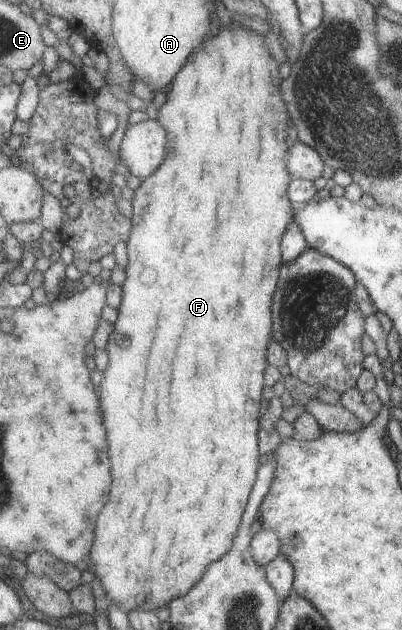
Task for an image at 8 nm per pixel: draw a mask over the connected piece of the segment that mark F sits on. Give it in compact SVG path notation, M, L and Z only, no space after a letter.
M230 17L231 25L221 26L219 33L210 37L207 41L204 40L199 46L198 51L191 54L191 58L187 59L187 63L182 67L179 74L171 82L171 89L166 94L166 102L158 110L158 119L164 125L168 133L167 158L159 170L151 174L147 179L143 179L140 186L134 191L134 196L131 204L133 206L133 229L131 237L127 242L129 252L129 263L127 266L127 279L123 284L124 300L119 308L119 319L114 324L113 331L109 335L105 348L110 354L110 368L106 370L106 378L100 386L100 402L104 408L104 420L106 420L106 428L108 428L108 442L112 448L112 474L114 474L114 486L112 486L112 500L106 504L104 512L100 514L100 524L97 524L96 540L91 550L91 566L92 572L99 579L102 588L106 594L106 600L112 602L118 609L129 614L133 610L156 611L158 608L164 608L178 597L186 596L203 578L207 575L210 565L218 562L225 554L232 550L235 543L236 535L240 532L241 524L243 523L244 513L247 511L249 500L251 499L252 489L255 487L258 471L262 463L261 450L259 447L260 437L260 416L262 416L262 390L266 390L267 380L264 380L264 372L268 368L268 344L272 340L272 294L276 290L276 280L278 280L278 266L280 266L280 258L282 258L282 238L287 226L294 219L294 209L292 202L287 197L288 183L294 178L292 173L286 172L286 164L284 164L284 154L286 150L290 150L290 146L286 146L286 128L288 128L288 114L280 96L280 76L278 76L278 64L270 54L268 42L262 34L246 28L244 24L236 22L237 17Z

